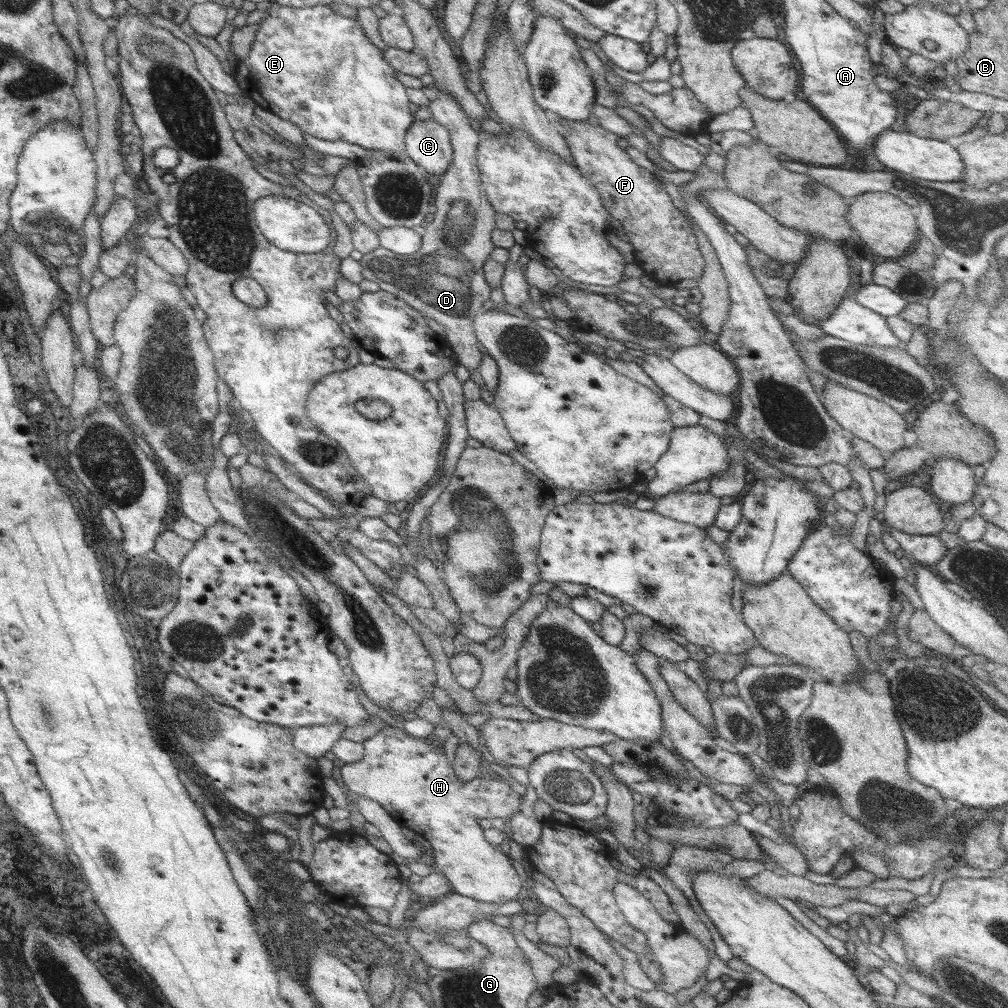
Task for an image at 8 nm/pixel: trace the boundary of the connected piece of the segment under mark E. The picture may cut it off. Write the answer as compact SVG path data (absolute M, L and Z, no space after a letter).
M268 3L270 15L267 19L259 23L257 35L246 58L238 59L236 69L233 74L235 81L242 89L243 96L252 98L257 105L273 112L284 120L288 120L293 124L297 124L301 132L316 137L320 140L327 140L330 142L344 141L350 144L356 144L366 150L392 150L405 149L405 137L408 129L415 122L414 115L410 111L410 101L407 95L407 87L405 87L397 78L396 71L392 68L383 57L383 51L377 47L363 31L362 25L357 18L345 17L337 12L334 12L328 5L317 4L308 8L292 8L287 6L280 6L276 3Z

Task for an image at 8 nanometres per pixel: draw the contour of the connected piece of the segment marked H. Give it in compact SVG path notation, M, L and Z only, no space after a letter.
M389 723L363 742L365 749L361 760L340 767L341 777L353 797L365 796L375 800L398 821L401 828L413 830L430 842L434 850L432 869L444 874L452 886L452 892L478 900L481 904L515 900L522 884L520 876L512 867L509 856L485 839L480 820L488 818L499 823L502 818L510 819L518 812L525 796L512 790L506 780L478 776L480 758L475 748L468 743L458 745L452 767L445 756L443 743L434 740L434 744L430 745L427 738L413 737Z

